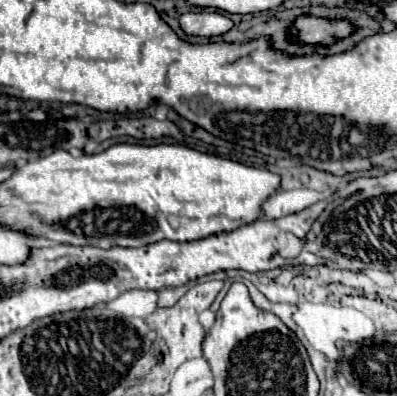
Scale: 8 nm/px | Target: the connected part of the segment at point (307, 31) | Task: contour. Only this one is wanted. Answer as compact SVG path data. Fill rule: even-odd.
M300 16L296 20L294 28L298 30L298 38L302 42L324 44L324 46L332 44L334 38L342 38L352 32L350 22L346 22L346 20L332 22L326 18L312 18L312 16Z

